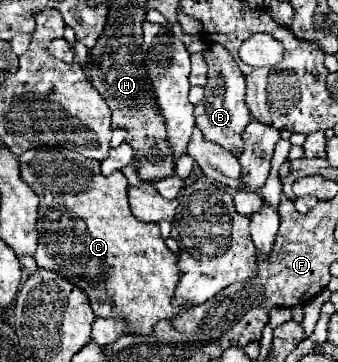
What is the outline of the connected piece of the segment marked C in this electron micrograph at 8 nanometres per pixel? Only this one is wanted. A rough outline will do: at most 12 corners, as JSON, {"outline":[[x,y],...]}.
{"outline":[[59,146],[19,156],[39,268],[151,334],[183,310],[123,172]]}

